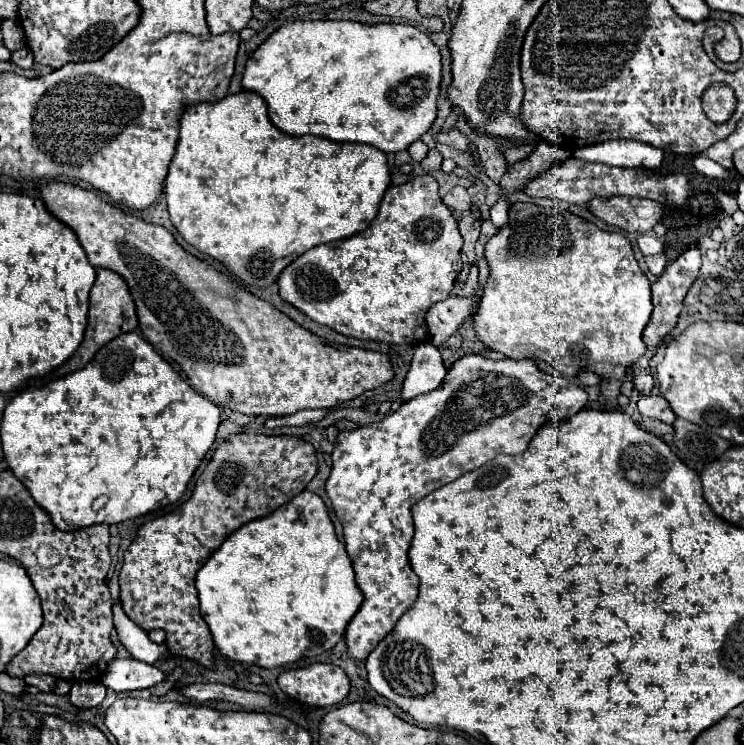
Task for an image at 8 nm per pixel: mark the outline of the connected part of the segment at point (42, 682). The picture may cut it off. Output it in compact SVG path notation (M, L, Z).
M28 675L24 679L26 679L28 685L34 685L44 693L52 693L56 689L56 683L58 683L58 679L50 677L50 675Z

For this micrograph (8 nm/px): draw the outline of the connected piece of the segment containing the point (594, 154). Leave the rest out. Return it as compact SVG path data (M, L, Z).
M612 139L598 145L588 145L576 149L572 155L582 161L598 161L616 167L642 167L642 169L658 169L664 159L664 153L660 149L630 139Z

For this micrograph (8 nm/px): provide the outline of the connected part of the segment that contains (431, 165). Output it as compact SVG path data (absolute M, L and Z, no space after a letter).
M430 149L428 155L420 161L420 167L422 167L426 173L432 173L432 171L440 169L440 163L442 163L442 155L440 155L436 149Z

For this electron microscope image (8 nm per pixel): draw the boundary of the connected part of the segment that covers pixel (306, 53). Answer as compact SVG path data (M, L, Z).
M294 21L290 25L280 27L274 31L248 59L246 71L242 77L242 87L246 91L256 91L268 103L268 115L272 123L288 133L288 135L318 135L326 137L336 143L366 143L384 153L398 153L410 147L416 139L420 139L434 123L438 115L438 93L442 83L442 55L440 49L432 43L432 39L422 33L420 29L404 23L380 23L380 25L366 25L358 21Z

